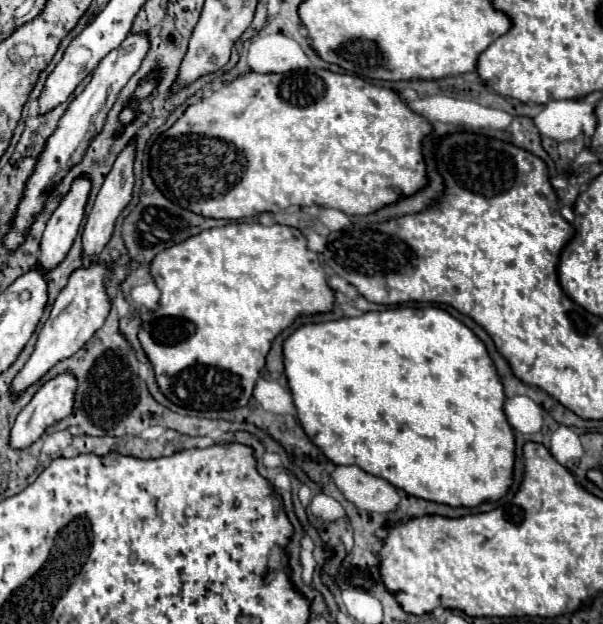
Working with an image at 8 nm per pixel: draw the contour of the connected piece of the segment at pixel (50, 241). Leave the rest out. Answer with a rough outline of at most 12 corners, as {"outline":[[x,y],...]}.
{"outline":[[80,177],[52,213],[40,267],[56,269],[84,217],[90,181]]}

